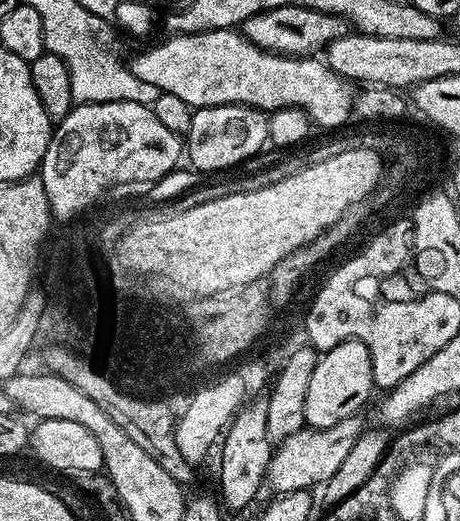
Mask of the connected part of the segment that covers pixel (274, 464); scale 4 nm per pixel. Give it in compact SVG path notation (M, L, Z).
M354 415L335 423L335 427L326 429L310 429L308 427L295 431L295 435L287 435L273 449L273 457L269 460L269 466L265 472L265 481L274 489L273 493L280 495L299 491L300 489L312 490L313 485L324 486L325 482L339 471L339 466L343 464L343 459L347 459L347 454L351 447L355 447L361 434L365 432L366 422L360 421L360 416Z

